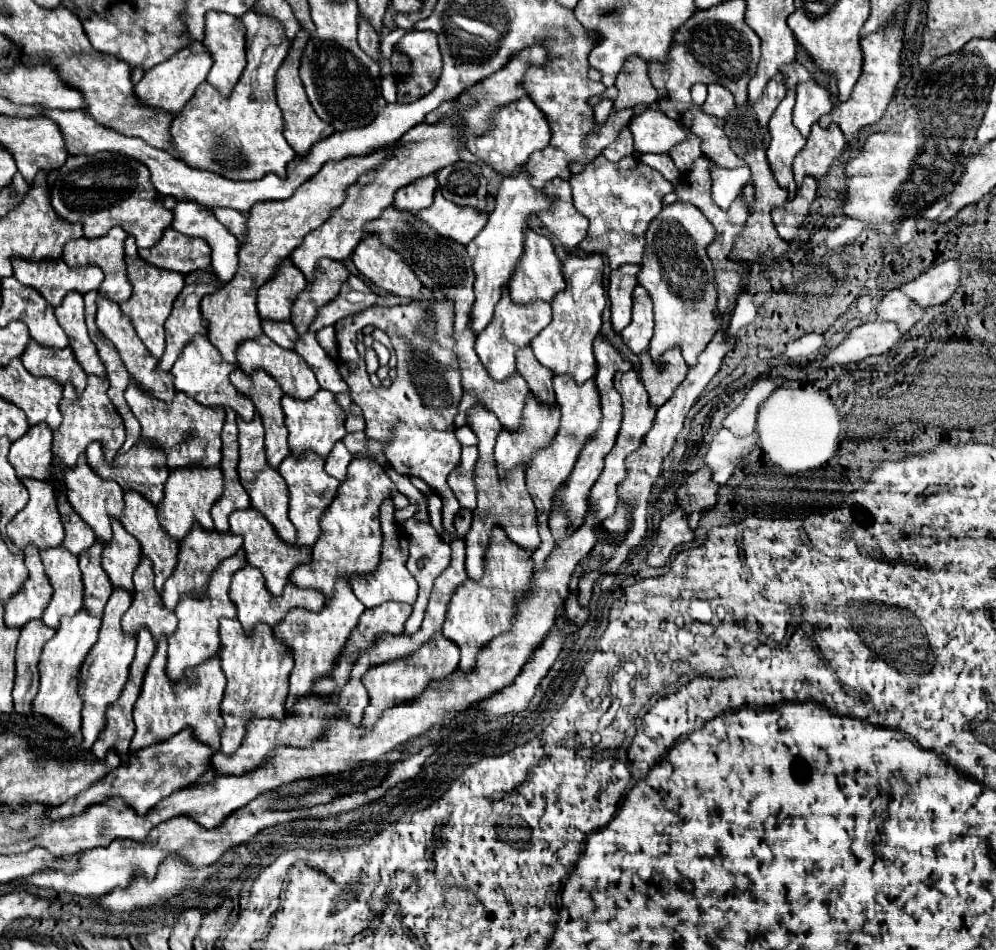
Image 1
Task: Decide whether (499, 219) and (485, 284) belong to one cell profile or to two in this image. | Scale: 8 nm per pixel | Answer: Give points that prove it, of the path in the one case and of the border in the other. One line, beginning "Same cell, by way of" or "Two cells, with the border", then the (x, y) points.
Same cell, by way of (495, 253)

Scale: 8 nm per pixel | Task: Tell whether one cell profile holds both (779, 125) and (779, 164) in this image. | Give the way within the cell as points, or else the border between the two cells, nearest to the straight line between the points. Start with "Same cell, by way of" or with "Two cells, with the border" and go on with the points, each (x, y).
Same cell, by way of (775, 145)

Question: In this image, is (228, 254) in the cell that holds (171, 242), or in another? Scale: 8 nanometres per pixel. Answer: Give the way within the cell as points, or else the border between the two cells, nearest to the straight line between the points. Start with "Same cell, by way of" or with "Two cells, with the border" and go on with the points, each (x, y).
Two cells, with the border (172, 226), (176, 231), (184, 235), (201, 237), (204, 241), (208, 242), (208, 245), (211, 247), (210, 269)

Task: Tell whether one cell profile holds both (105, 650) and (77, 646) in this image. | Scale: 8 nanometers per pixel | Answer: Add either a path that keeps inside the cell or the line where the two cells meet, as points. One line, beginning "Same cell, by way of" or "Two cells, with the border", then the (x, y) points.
Two cells, with the border (81, 727), (83, 707), (83, 701), (79, 694), (81, 668), (86, 657), (98, 642), (102, 626), (101, 617)

